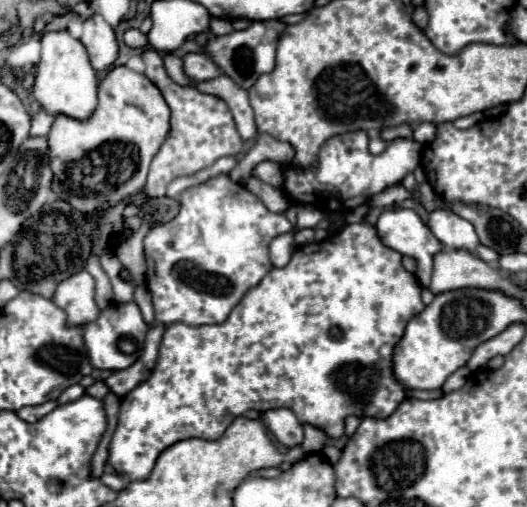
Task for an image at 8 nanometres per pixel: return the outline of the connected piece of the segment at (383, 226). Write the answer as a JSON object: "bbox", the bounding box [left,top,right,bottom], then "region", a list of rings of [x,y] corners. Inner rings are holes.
{"bbox":[376,210,442,288],"region":[[[384,210],[378,216],[376,232],[382,244],[388,248],[412,256],[418,262],[418,280],[424,288],[430,284],[432,258],[442,250],[442,244],[434,240],[434,234],[414,210]]]}

